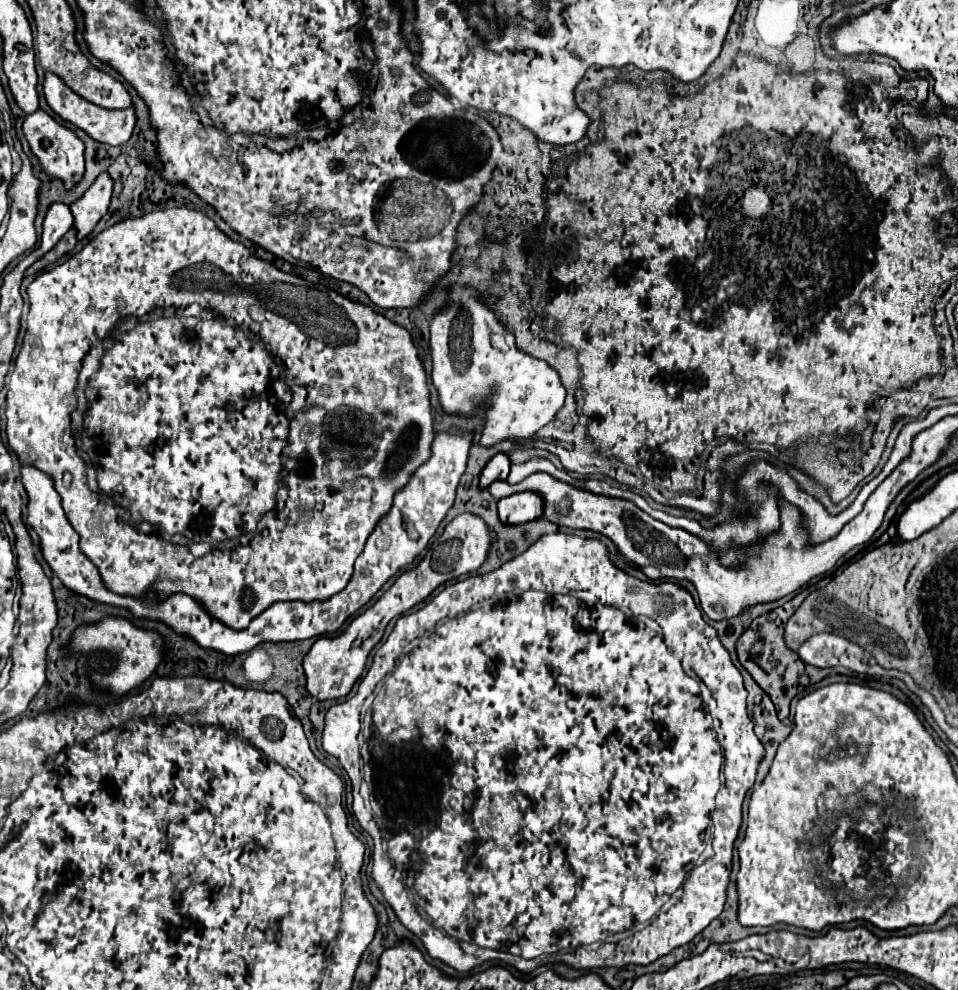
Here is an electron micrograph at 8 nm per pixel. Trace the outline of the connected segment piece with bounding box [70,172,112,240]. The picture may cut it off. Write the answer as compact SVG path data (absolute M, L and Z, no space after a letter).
M102 172L94 180L94 184L84 192L84 196L70 204L78 240L88 236L96 222L108 212L110 198L112 198L112 178L106 172Z

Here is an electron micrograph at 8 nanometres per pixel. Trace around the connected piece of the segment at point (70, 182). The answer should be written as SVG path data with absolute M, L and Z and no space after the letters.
M36 110L24 118L22 132L30 144L32 154L38 158L40 170L44 174L48 174L54 180L60 180L64 184L64 188L72 188L82 180L82 176L84 176L84 144L70 128L58 124L44 110Z

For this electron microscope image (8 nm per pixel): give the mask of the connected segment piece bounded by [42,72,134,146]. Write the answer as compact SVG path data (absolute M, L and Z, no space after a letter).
M50 72L44 76L44 98L48 106L66 122L74 124L76 128L84 130L92 140L108 146L122 146L130 140L132 130L134 130L134 108L120 110L120 112L108 112L106 108L96 108L94 104L88 104L84 98L76 96L58 76L52 76Z

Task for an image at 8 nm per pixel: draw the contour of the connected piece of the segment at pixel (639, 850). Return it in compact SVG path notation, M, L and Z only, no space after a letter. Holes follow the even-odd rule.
M556 532L556 534L546 534L546 536L542 536L542 538L540 538L540 540L538 540L538 542L534 542L534 544L532 544L532 546L530 546L530 548L528 548L528 550L526 550L526 552L522 552L522 554L520 554L520 556L516 556L516 558L514 558L514 560L508 560L508 562L506 562L506 564L502 564L502 566L500 566L500 568L498 568L498 570L492 570L492 572L486 572L486 574L478 574L478 576L468 576L468 578L466 578L466 580L460 580L460 582L456 582L456 584L452 584L452 586L448 586L448 588L444 588L444 590L442 590L442 592L440 592L440 594L438 594L438 596L434 596L434 598L432 598L432 600L430 600L430 602L428 602L428 604L426 604L426 606L424 606L424 608L420 608L420 610L416 610L416 612L412 612L412 614L404 614L404 616L400 616L400 618L398 618L398 622L396 622L396 626L394 626L394 630L392 630L392 634L390 634L390 636L388 636L388 640L386 640L386 642L384 642L384 644L382 644L382 646L380 646L380 648L378 648L378 652L376 652L376 656L374 656L374 662L372 662L372 668L370 668L370 670L368 670L368 674L366 674L366 676L364 676L364 678L362 678L362 682L360 682L360 686L358 686L358 692L356 692L356 696L352 696L352 698L348 698L348 700L346 700L346 702L342 702L342 704L334 704L334 706L332 706L332 708L330 708L330 710L328 710L328 712L326 712L326 724L324 724L324 732L322 732L322 748L324 748L324 750L326 750L326 752L328 752L328 754L330 754L330 756L334 756L334 758L338 758L338 760L340 760L340 764L342 764L342 768L344 768L344 770L346 770L346 772L348 772L348 776L350 776L350 782L352 782L352 794L354 794L354 816L356 816L356 820L358 820L358 822L360 822L360 826L362 826L362 828L364 828L364 832L368 832L368 834L370 834L370 836L371 836L371 838L372 838L372 840L374 840L374 852L372 852L372 858L374 858L374 870L372 870L372 878L374 878L374 880L376 880L376 884L378 884L378 886L380 886L380 888L382 888L382 892L384 892L384 896L386 896L386 902L388 902L388 904L390 904L390 906L392 906L392 910L394 910L394 914L396 914L396 916L398 916L398 920L400 920L400 922L402 922L402 924L404 924L404 926L406 926L406 928L408 928L408 930L410 930L410 932L412 932L412 934L416 934L416 936L418 936L418 938L420 938L420 942L422 942L422 944L424 944L424 948L426 948L426 952L428 952L428 954L430 954L430 958L436 958L436 960L440 960L440 962L444 962L444 964L448 964L448 966L452 966L452 968L454 968L454 970L456 970L456 972L468 972L468 970L472 970L472 968L474 968L474 966L478 966L478 960L476 960L476 958L472 958L472 956L468 956L468 954L464 954L464 952L462 952L462 950L460 950L460 944L458 944L458 942L456 942L456 940L460 940L460 942L472 942L472 944L476 944L476 946L480 946L480 948L492 948L492 950L504 950L504 952L510 952L510 954L518 954L518 956L522 956L522 958L526 958L526 960L532 960L532 958L538 958L538 956L542 956L542 954L556 954L556 952L560 952L560 950L574 950L574 948L578 948L578 946L590 946L590 944L594 944L594 942L604 942L604 940L606 940L606 938L608 938L608 936L612 936L612 934L618 934L618 932L632 932L632 934L630 934L630 936L626 936L626 938L622 938L622 940L620 940L620 942L618 942L618 944L608 944L608 942L604 942L604 944L600 944L600 948L598 948L598 950L592 950L592 952L586 952L586 948L578 948L578 950L576 950L576 952L568 952L568 954L558 954L558 960L556 960L556 962L562 962L562 964L566 964L566 966L570 966L570 968L578 968L578 970L592 970L592 968L596 968L596 966L590 966L590 962L594 962L594 964L598 964L598 960L600 960L600 956L602 956L602 958L604 958L604 964L606 964L606 966L602 966L602 968L610 968L610 966L614 966L614 968L622 968L622 966L628 966L628 964L640 964L640 966L646 966L646 964L652 964L652 962L654 962L654 960L658 960L658 958L660 958L660 956L666 956L666 954L670 954L670 952L672 952L672 950L674 950L674 948L680 948L680 946L684 946L684 944L688 944L688 942L690 942L690 940L692 940L692 938L694 938L694 936L696 936L696 934L700 934L700 932L702 932L702 930L704 930L704 928L706 928L706 926L708 926L708 924L710 924L710 922L712 922L712 920L716 920L716 918L718 918L718 916L720 916L720 912L722 912L722 908L724 908L724 902L726 902L726 886L728 886L728 882L730 882L730 864L732 864L732 850L734 850L734 840L736 840L736 836L738 836L738 828L740 828L740 822L742 822L742 802L744 802L744 796L746 796L746 792L748 792L748 790L750 790L750 786L752 786L752 784L754 784L754 778L756 778L756 768L758 768L758 762L760 762L760 760L762 760L762 756L764 756L764 748L762 748L762 744L760 744L760 740L758 740L758 738L756 738L756 734L754 734L754 730L752 730L752 728L754 728L754 724L752 724L752 720L750 720L750 716L748 716L748 712L746 712L746 688L744 688L744 684L742 684L742 676L740 676L740 672L738 672L738 670L736 670L736 666L734 666L734 664L732 664L732 660L730 660L730 654L728 654L728 652L726 652L726 648L724 648L724 646L722 646L722 644L720 644L720 640L718 640L718 636L716 636L716 630L714 630L714 628L712 628L712 626L708 626L708 624L706 624L706 622L704 622L704 618L702 618L702 612L700 612L700 610L698 610L698 606L696 606L696 604L694 604L694 600L692 600L692 596L690 596L690 594L688 594L688 592L686 592L686 590L684 590L684 588L680 588L680 586L678 586L678 584L674 584L674 582L660 582L660 584L652 584L652 582L640 582L640 580L638 580L638 578L632 578L632 576L628 576L628 574L626 574L626 572L622 572L622 570L618 570L618 568L616 568L616 566L614 566L614 564L612 564L612 562L610 562L610 560L608 560L608 554L606 554L606 548L604 548L604 546L602 546L602 542L600 542L600 540L586 540L586 538L580 538L580 536L574 536L574 534L566 534L566 532ZM628 614L630 614L630 620L632 620L632 622L608 622L608 616L628 616ZM636 616L646 616L646 618L650 618L650 620L654 620L654 622L658 622L658 626L660 626L660 628L662 628L662 630L664 630L664 636L660 636L660 632L656 632L656 628L652 628L652 622L650 622L650 620L646 620L646 618L644 618L644 622L636 622ZM680 654L682 654L682 656L686 656L686 658L688 658L688 664L690 664L690 666L692 666L692 670L694 670L694 672L696 672L696 674L698 674L698 676L700 676L700 680L702 680L702 682L704 682L704 684L706 684L706 686L708 686L708 688L710 688L710 690L712 690L712 692L714 692L714 700L716 700L716 704L718 704L718 712L716 712L716 716L712 716L712 712L710 712L710 708L708 708L708 704L706 704L706 702L704 702L704 700L702 700L702 696L700 696L700 686L698 686L698 682L696 682L696 680L694 680L694 678L690 678L690 676L688 676L688 674L686 674L686 672L684 672L684 668L682 668L682 662L680 662ZM380 680L382 680L382 682L384 682L384 684L380 684L380 688L378 688L378 692L376 692L376 698L374 698L374 702L372 702L372 706L370 706L370 708L368 708L368 710L366 710L366 714L364 714L364 718L362 718L362 728L360 728L360 708L362 708L362 704L364 704L364 700L366 700L366 698L368 698L368 692L374 692L374 688L376 688L376 684L378 684L378 682L380 682ZM716 718L718 718L718 720L720 720L720 728L718 728L718 732L720 732L720 742L718 742L718 734L716 734L716 730L714 730L714 720L716 720ZM360 730L362 730L362 736L364 736L364 744L366 744L366 748L368 748L368 752L370 752L370 766L372 766L372 778L374 778L374 798L376 798L376 802L378 802L378 806L380 806L380 808L382 808L382 814L384 814L384 827L382 827L382 826L378 826L378 825L377 825L377 823L376 823L376 824L374 824L374 820L372 820L372 818L370 818L370 812L368 812L368 810L366 810L366 808L364 808L364 802L362 802L362 796L360 796L360 794L358 794L358 788L360 788L360 782L362 782L362 776L360 776L360 752L358 752L358 732L360 732ZM710 836L712 836L712 858L706 858L706 860L704 860L704 862L702 862L702 864L704 864L704 866L702 866L702 864L700 864L700 866L696 866L696 862L698 862L698 858L700 858L700 854L702 854L702 852L704 852L704 850L706 850L706 854L708 854L708 852L710 852ZM672 894L673 894L673 895L674 895L674 896L675 896L675 897L681 897L681 896L682 896L682 900L680 900L680 902L678 902L678 904L676 904L676 903L673 903L673 904L672 904ZM416 906L417 906L417 907L420 907L420 908L422 908L422 910L424 910L424 912L426 912L426 914L428 914L428 918L430 918L430 920L432 920L432 924L434 924L434 926L432 926L432 924L428 924L428 920L424 920L424 918L422 918L422 916L420 916L420 914L418 914L418 910L416 910L416 908L417 908L417 907L416 907Z

